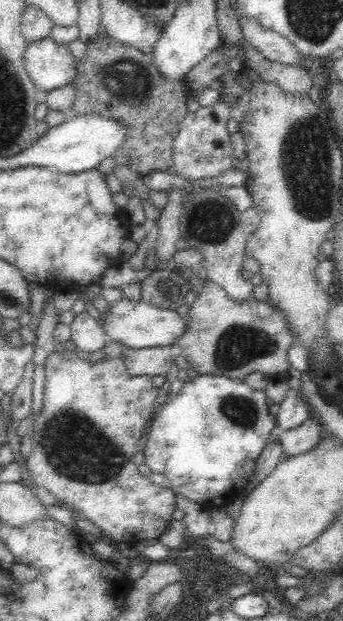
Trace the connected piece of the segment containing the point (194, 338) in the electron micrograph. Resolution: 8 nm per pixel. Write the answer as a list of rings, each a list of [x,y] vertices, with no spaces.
[[[205,280],[204,288],[196,295],[196,301],[188,313],[190,327],[176,341],[177,353],[184,356],[199,375],[222,375],[229,379],[244,380],[255,372],[275,375],[291,371],[286,354],[290,347],[296,344],[296,334],[292,332],[285,314],[268,299],[259,301],[252,294],[246,301],[235,301],[220,285]]]

